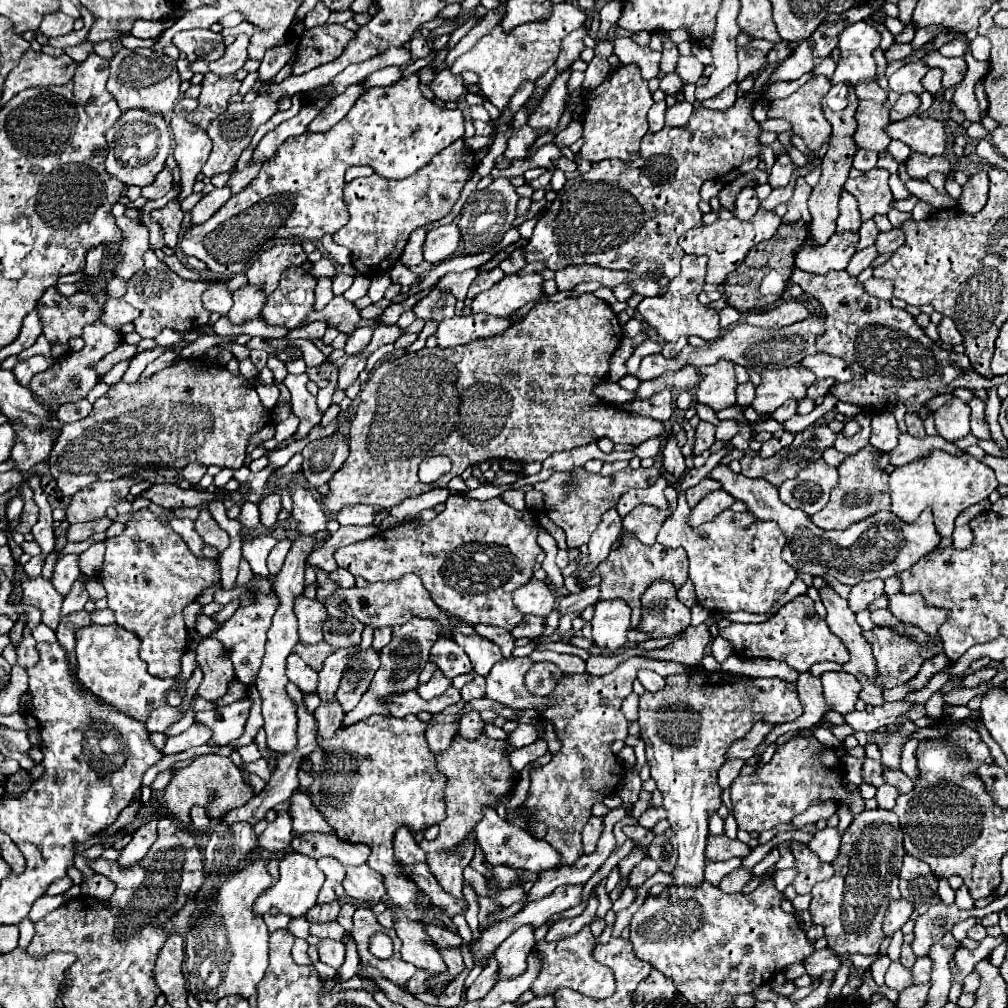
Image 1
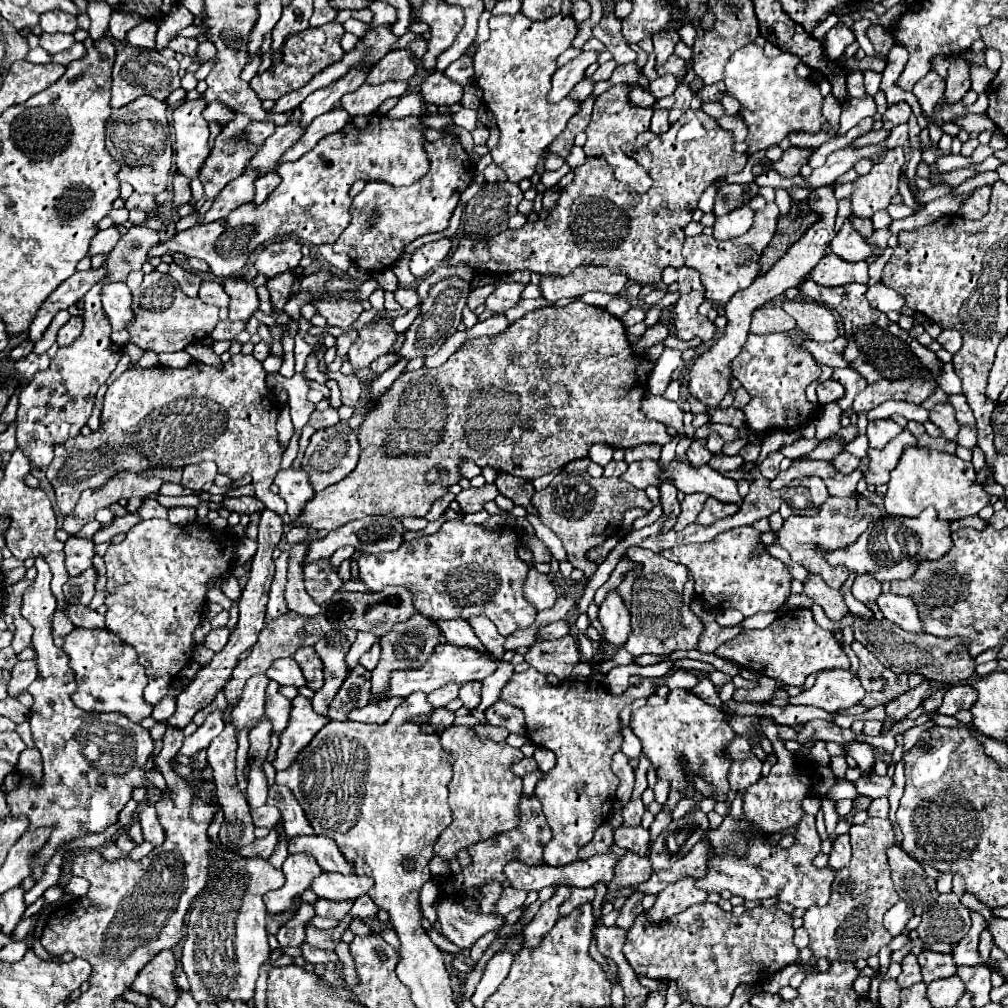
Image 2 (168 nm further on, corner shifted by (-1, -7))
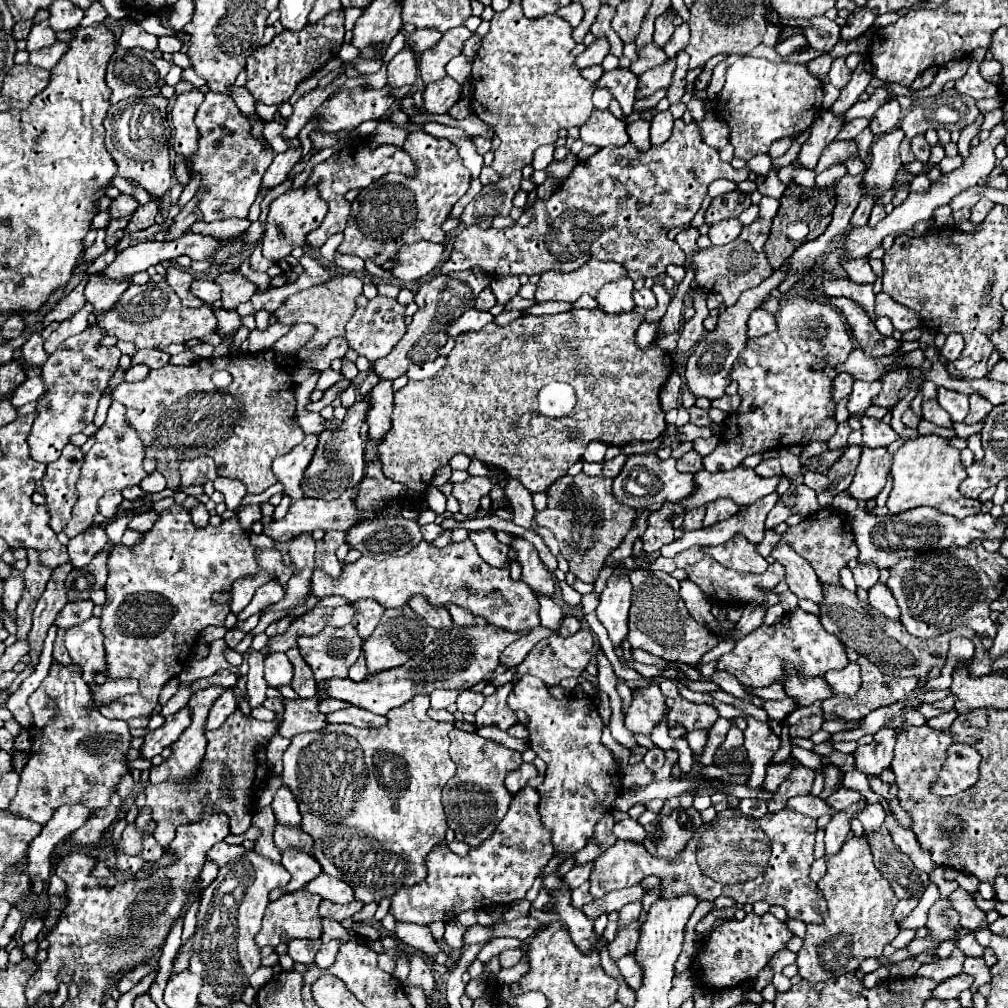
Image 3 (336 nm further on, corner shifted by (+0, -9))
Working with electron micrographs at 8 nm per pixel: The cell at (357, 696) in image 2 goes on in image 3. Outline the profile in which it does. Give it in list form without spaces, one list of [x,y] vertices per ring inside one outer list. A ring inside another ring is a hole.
[[[326,699],[326,701],[320,701],[318,711],[320,711],[320,713],[324,713],[324,715],[328,715],[328,713],[334,713],[334,711],[338,711],[338,709],[346,709],[346,707],[350,707],[350,705],[348,705],[348,701]]]

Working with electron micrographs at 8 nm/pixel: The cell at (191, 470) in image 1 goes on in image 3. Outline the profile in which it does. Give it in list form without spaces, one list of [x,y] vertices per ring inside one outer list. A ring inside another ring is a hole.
[[[210,457],[180,461],[180,473],[182,473],[182,487],[206,485],[208,481],[214,481],[218,477],[214,461]]]

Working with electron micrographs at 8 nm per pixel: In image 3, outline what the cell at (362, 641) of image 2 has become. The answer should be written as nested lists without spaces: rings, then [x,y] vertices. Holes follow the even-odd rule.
[[[372,599],[356,601],[354,607],[358,609],[358,615],[354,617],[354,627],[358,629],[362,641],[366,641],[374,633],[376,625],[380,623],[380,617],[384,613],[384,607],[380,603],[372,601]]]

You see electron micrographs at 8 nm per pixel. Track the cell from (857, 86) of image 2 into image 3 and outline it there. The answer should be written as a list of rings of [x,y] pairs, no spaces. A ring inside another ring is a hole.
[[[840,57],[840,59],[834,59],[832,69],[830,69],[830,73],[828,73],[828,81],[830,81],[836,89],[842,89],[842,87],[846,87],[846,85],[850,83],[850,75],[852,75],[852,71],[846,67],[844,57]]]

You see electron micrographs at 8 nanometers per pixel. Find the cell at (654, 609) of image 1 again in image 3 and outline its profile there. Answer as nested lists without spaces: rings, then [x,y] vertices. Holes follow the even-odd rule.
[[[636,569],[630,573],[630,583],[634,591],[632,591],[632,607],[630,607],[628,641],[634,649],[644,649],[666,661],[696,665],[706,651],[718,645],[718,637],[714,637],[706,627],[698,625],[692,619],[682,597],[678,595],[680,585],[670,573]]]

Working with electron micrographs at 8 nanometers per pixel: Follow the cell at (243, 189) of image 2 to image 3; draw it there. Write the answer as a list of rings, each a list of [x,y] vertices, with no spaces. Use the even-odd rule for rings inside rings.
[[[208,91],[196,111],[196,127],[200,131],[200,149],[190,163],[200,169],[202,185],[208,187],[198,205],[204,221],[248,217],[248,209],[256,199],[264,171],[274,159],[274,151],[250,135],[250,121],[228,95]]]

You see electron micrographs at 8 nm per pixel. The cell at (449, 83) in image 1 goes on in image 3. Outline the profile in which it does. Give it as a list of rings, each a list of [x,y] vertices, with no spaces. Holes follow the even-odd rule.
[[[444,77],[436,83],[428,83],[422,95],[428,113],[448,113],[448,109],[460,99],[460,85],[452,77]]]

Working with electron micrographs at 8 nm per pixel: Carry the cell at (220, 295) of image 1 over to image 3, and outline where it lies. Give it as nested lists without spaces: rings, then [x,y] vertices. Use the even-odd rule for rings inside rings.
[[[194,281],[190,291],[208,305],[212,305],[214,301],[220,299],[220,285],[216,285],[214,281]]]

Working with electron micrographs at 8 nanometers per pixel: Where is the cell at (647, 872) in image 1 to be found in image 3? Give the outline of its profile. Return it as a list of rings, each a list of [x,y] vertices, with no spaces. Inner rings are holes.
[[[634,919],[630,925],[626,925],[626,927],[620,927],[618,929],[618,933],[616,933],[616,939],[608,945],[608,949],[610,949],[610,957],[612,959],[620,959],[622,955],[626,955],[626,953],[630,953],[630,949],[634,951],[634,947],[636,947],[636,943],[638,943],[638,931],[640,931],[640,919]]]

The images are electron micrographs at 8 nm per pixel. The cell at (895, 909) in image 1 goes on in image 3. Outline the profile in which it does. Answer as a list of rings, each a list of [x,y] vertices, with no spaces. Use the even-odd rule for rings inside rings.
[[[902,899],[902,901],[898,901],[898,905],[896,905],[896,909],[894,909],[894,917],[896,917],[896,923],[900,925],[910,913],[912,913],[912,909],[918,905],[918,901],[916,899]]]

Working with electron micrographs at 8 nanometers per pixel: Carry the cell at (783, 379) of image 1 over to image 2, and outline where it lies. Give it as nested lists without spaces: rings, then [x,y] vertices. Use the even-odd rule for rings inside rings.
[[[795,327],[785,333],[773,335],[749,335],[743,351],[729,363],[729,369],[735,379],[749,393],[751,401],[743,409],[745,425],[759,435],[771,431],[793,431],[809,421],[813,421],[819,413],[819,405],[813,405],[805,397],[805,389],[809,383],[817,381],[821,375],[821,367],[813,361],[813,355],[803,347],[803,341],[811,339],[809,333]]]

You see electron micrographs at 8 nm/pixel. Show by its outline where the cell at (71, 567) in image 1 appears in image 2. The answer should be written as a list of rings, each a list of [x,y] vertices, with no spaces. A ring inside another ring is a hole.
[[[69,537],[65,543],[65,565],[69,575],[79,575],[81,571],[91,567],[91,559],[95,555],[93,539],[83,537]]]

